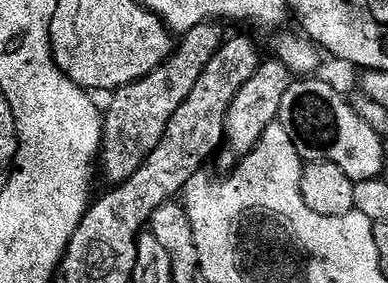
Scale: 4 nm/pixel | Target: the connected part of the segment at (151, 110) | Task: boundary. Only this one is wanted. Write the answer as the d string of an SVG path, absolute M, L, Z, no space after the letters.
M208 22L201 26L193 26L193 30L182 33L180 42L172 51L171 57L164 62L153 74L145 74L145 78L134 80L124 88L118 89L110 97L111 105L103 116L103 146L101 161L103 160L103 176L108 185L123 184L145 162L153 150L157 150L157 142L165 134L165 126L169 126L169 118L177 114L177 109L193 90L197 78L209 66L213 54L223 45L225 33L219 29L220 25Z

